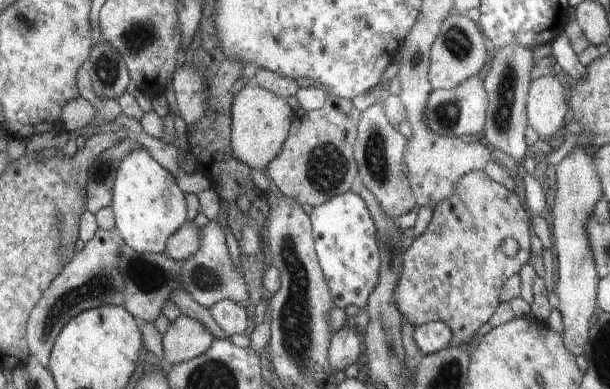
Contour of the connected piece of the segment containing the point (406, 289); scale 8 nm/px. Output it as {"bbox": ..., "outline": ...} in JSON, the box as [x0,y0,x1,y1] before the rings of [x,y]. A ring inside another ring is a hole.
{"bbox":[393,170,531,346],"outline":[[[483,170],[462,176],[454,194],[434,206],[431,222],[422,235],[413,239],[404,253],[401,275],[393,292],[393,303],[402,318],[415,327],[440,320],[452,332],[450,346],[470,345],[476,332],[490,320],[501,303],[499,295],[504,282],[519,274],[522,266],[528,262],[531,254],[530,227],[526,209],[522,208],[514,191],[496,183]],[[506,238],[516,240],[519,245],[519,251],[513,257],[506,256],[501,248]]]}

